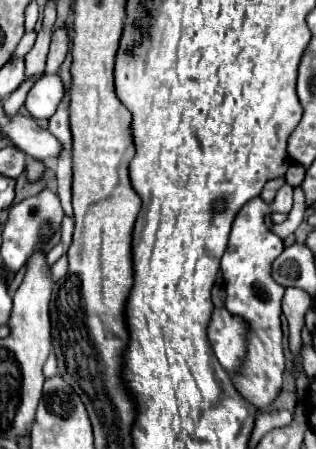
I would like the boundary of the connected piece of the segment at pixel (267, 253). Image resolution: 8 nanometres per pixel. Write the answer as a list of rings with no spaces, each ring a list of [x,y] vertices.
[[[282,187],[272,203],[266,203],[262,197],[250,199],[234,219],[228,249],[222,257],[222,277],[226,289],[226,309],[230,313],[242,315],[250,323],[248,333],[248,355],[242,367],[242,375],[234,377],[236,389],[258,409],[270,405],[282,387],[284,371],[284,349],[282,349],[282,297],[286,287],[278,285],[272,279],[272,263],[284,251],[284,243],[278,235],[266,229],[264,217],[276,211],[292,209],[292,187]]]

